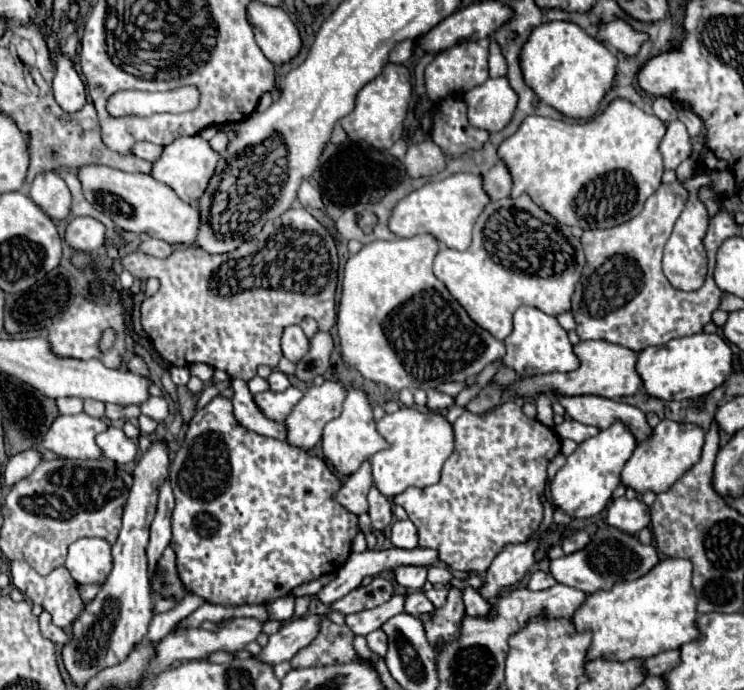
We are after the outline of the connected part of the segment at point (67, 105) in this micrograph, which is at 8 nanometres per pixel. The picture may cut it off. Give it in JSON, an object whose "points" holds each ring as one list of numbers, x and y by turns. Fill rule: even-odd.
{"points":[[54,53,54,63,56,63,54,97,64,111,74,113,76,109,82,109,82,105,86,103,84,83,80,79,80,75,76,73,70,57,66,57,62,53]]}

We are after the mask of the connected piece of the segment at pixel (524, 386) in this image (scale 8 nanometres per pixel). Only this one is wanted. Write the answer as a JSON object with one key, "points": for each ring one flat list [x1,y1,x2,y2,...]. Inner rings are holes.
{"points":[[580,341,574,345,574,353,580,359,580,367,566,375,540,375,530,377,514,385,516,395,536,395,536,393,562,393,562,395,600,395,608,399,634,395,642,387,642,377,636,371,636,353,628,347,608,343,608,341]]}

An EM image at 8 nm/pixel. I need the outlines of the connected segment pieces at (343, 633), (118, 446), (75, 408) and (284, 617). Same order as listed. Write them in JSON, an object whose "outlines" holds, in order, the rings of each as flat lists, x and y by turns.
{"outlines":[[[322,615,320,633,312,641,312,645,304,647,294,659,292,667,312,667,312,665,328,665,336,661,354,661,358,655,352,647,354,633,346,625,336,625]],[[108,427,108,431,104,431,96,437,96,443,104,451,104,457,112,459,118,465,134,461,136,453,138,453,138,447,134,445,134,441,128,439,124,435,124,431,118,427]],[[80,397,56,399,56,405,58,405,58,409,60,409,62,415,72,415,72,413,80,413,82,411,82,399]],[[282,597,280,601,274,601,270,605,270,619,278,619,278,621,290,621,294,613,294,597]]]}

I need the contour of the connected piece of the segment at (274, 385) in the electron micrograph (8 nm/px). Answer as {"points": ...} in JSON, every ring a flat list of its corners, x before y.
{"points":[[278,369,272,371,272,375,268,377,268,383,270,383,270,389,272,389,272,391,284,391,284,389,290,387,288,377,286,377,282,371,278,371]]}

